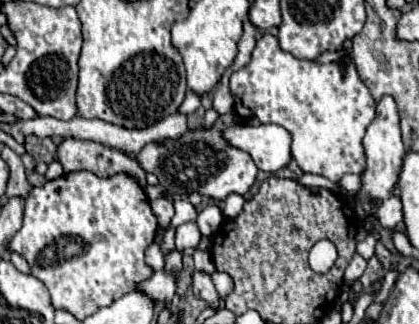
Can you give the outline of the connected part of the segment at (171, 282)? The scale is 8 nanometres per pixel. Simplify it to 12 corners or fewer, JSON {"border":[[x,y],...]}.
{"border":[[171,270],[155,272],[139,286],[155,302],[169,302],[177,288]]}

